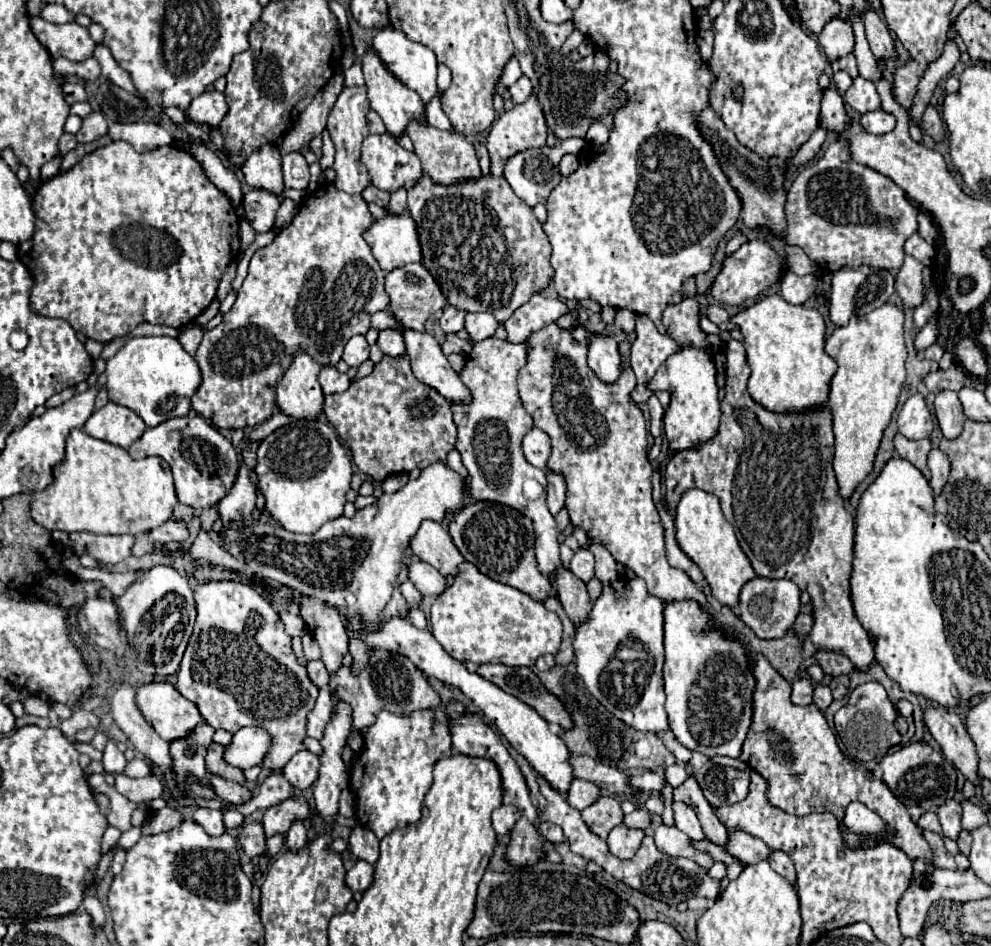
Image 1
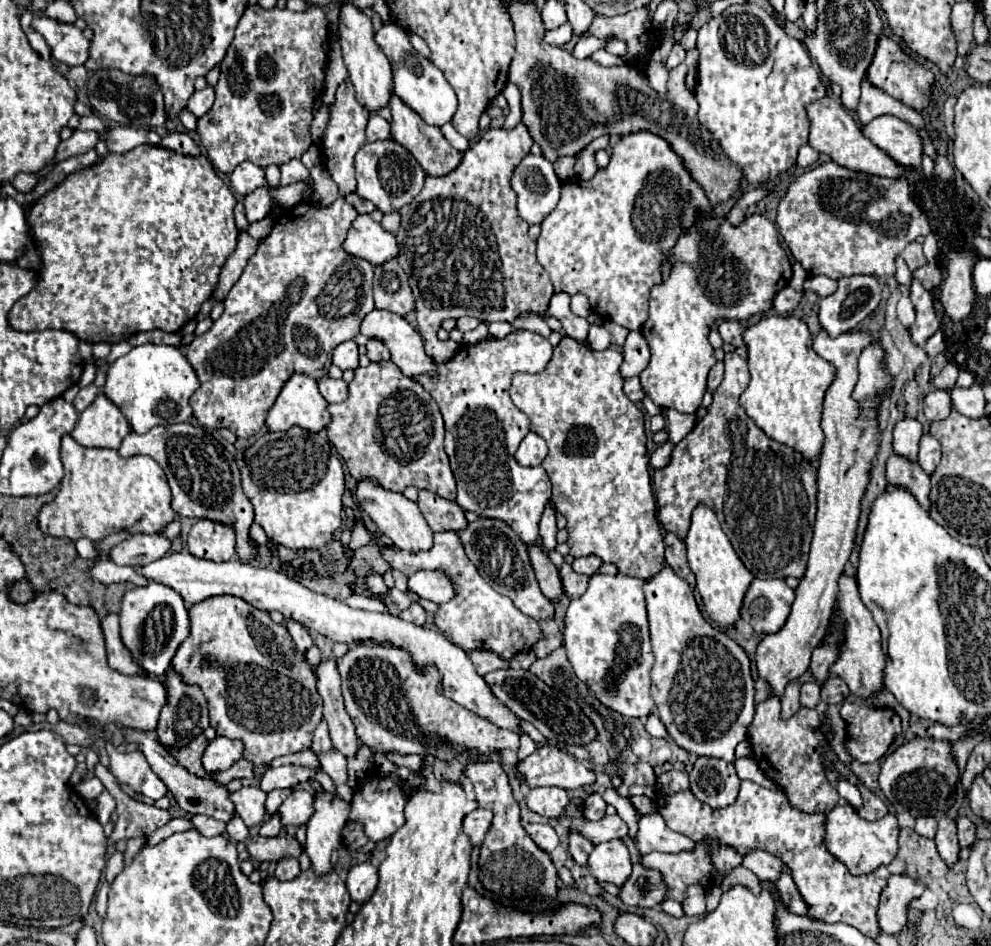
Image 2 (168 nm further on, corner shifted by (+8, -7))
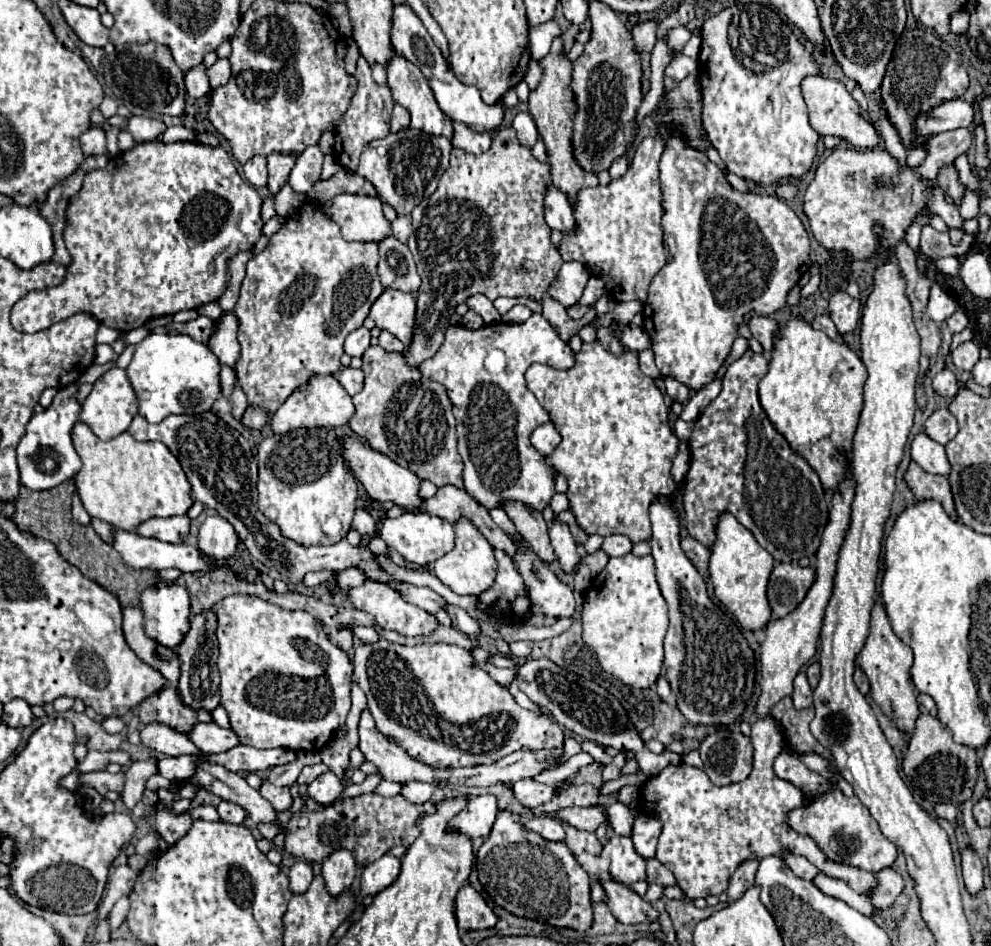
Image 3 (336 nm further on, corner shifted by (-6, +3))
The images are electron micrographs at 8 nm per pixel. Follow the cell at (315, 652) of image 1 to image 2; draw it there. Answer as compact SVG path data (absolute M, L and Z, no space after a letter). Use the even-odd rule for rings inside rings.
M290 617L284 619L284 625L286 625L286 629L290 631L290 635L292 635L292 639L294 639L298 651L306 653L306 651L314 645L314 641L312 641L312 637L308 635L308 631L306 631L304 625L300 625L298 621L294 621L294 619L290 619Z

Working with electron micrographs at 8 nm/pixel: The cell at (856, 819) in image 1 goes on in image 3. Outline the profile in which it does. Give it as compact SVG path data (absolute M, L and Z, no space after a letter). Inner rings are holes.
M828 791L818 799L812 799L806 807L788 813L788 823L794 831L810 835L826 853L828 859L854 865L864 871L878 873L896 861L898 847L882 835L878 823L870 811L858 801L858 797L846 797L842 791Z

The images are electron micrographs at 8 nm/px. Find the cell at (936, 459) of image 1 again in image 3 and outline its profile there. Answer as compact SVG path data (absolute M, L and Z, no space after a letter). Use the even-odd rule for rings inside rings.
M938 409L930 415L930 419L926 421L926 427L924 427L926 435L930 439L934 439L936 443L940 445L946 445L948 441L952 441L958 433L958 425L956 425L956 419L954 415L948 411L948 409Z

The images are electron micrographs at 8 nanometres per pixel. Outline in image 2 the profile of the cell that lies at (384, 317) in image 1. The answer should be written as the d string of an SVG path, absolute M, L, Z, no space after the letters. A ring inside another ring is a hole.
M374 309L370 311L364 319L362 319L362 325L360 325L360 331L362 335L366 335L368 339L378 339L382 341L390 355L392 355L392 361L400 367L400 371L406 375L406 377L414 377L418 373L428 373L428 375L434 375L436 373L436 367L432 363L432 359L426 355L424 351L424 341L420 339L420 333L400 315L392 313L392 311L386 311L386 309Z

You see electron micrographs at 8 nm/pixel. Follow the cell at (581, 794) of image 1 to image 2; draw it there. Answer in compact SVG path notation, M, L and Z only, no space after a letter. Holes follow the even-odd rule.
M560 787L528 789L524 799L526 799L528 809L542 815L542 817L560 817L564 813L564 807L570 801L568 793Z

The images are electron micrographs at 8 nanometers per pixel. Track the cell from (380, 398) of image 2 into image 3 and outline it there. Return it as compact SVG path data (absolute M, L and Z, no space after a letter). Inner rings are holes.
M368 347L362 355L364 389L352 397L356 413L350 429L370 445L402 467L408 467L420 479L432 481L436 487L462 485L462 457L456 451L456 421L446 387L422 377L418 367L410 367L402 353L388 353L382 347Z

